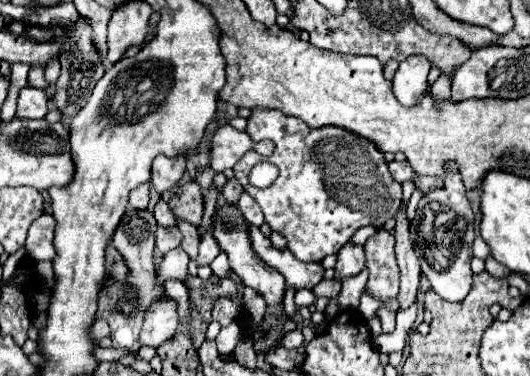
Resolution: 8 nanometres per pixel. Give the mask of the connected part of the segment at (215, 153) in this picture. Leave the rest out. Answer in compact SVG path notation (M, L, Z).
M230 124L220 126L212 138L210 166L214 168L214 172L224 172L226 168L234 168L234 164L252 148L254 142L250 142L250 136L246 136L246 132L240 132Z

